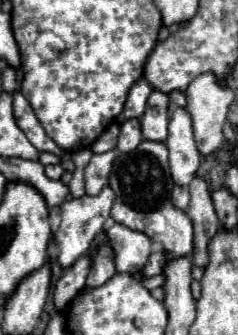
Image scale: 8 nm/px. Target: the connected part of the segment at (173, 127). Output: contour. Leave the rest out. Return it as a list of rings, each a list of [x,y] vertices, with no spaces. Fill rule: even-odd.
[[[176,107],[172,111],[166,147],[170,153],[168,161],[170,161],[170,171],[172,171],[174,183],[180,187],[188,187],[198,171],[200,153],[194,143],[192,119],[190,119],[188,111],[182,107]]]

